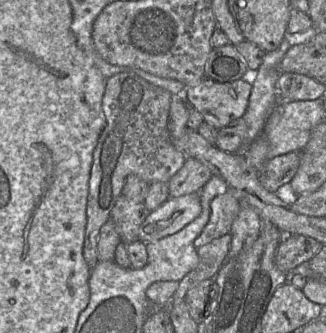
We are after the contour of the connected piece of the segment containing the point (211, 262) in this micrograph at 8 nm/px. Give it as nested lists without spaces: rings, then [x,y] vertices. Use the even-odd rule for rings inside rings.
[[[227,234],[197,248],[198,265],[179,282],[179,287],[172,298],[172,302],[185,301],[185,295],[189,289],[204,280],[214,279],[228,256],[230,243],[231,236]]]

